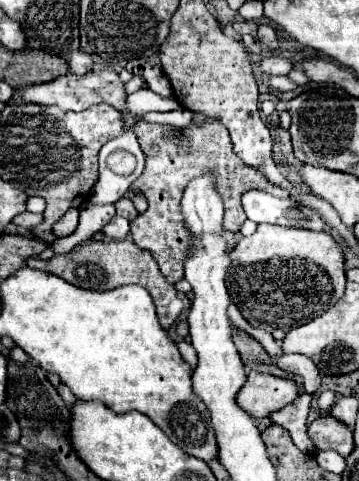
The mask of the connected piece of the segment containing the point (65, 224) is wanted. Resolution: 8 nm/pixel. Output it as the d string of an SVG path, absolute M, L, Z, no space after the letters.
M72 208L72 210L68 210L54 226L52 226L52 230L54 230L54 234L56 234L56 238L62 238L62 236L70 236L74 230L78 228L78 208Z

